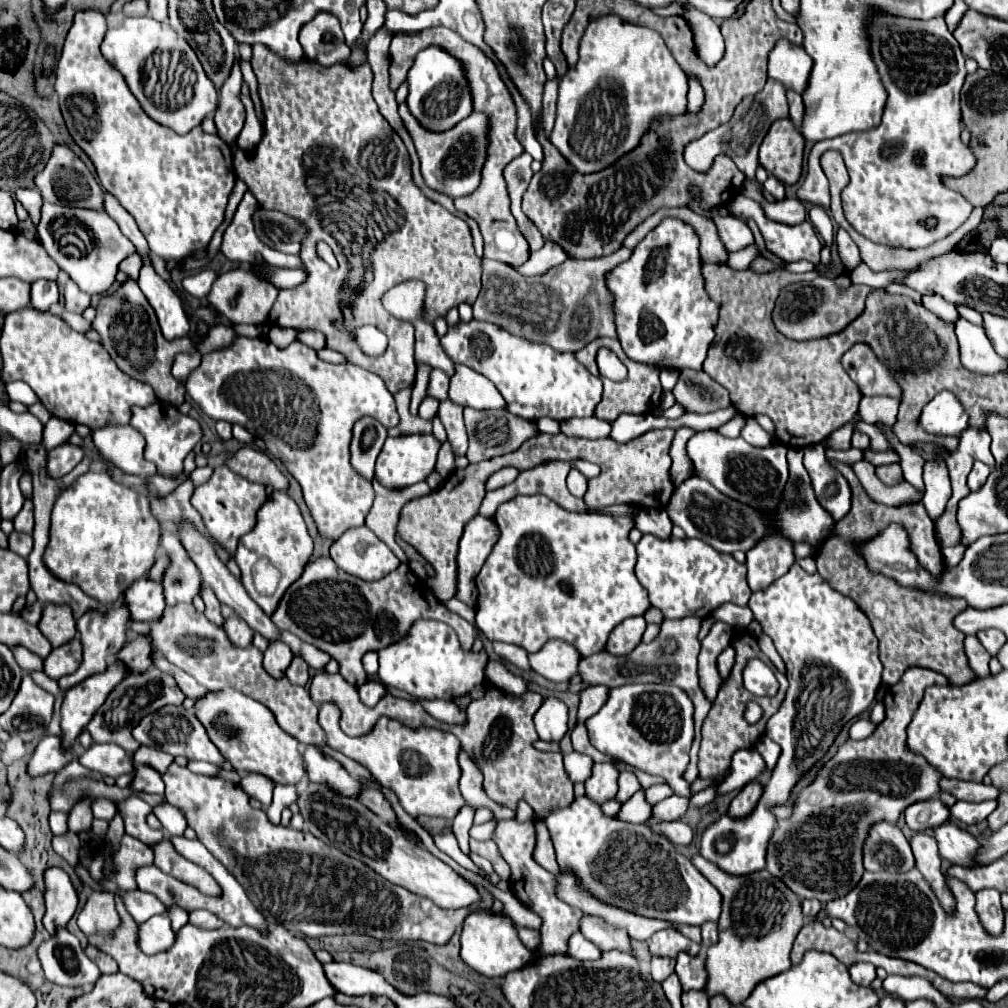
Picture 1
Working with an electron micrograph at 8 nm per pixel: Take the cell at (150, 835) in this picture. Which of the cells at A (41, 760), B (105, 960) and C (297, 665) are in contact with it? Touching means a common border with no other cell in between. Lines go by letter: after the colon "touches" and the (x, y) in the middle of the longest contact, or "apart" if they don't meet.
A: apart
B: apart
C: apart

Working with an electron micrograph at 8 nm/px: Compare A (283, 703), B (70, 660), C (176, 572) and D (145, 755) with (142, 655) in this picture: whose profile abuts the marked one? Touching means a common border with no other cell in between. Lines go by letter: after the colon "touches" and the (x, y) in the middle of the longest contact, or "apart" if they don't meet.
A: touches (149, 642)
B: apart
C: apart
D: apart

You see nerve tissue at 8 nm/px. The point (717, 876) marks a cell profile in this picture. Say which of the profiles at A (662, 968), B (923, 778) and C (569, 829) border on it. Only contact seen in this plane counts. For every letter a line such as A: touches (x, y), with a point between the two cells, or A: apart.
A: apart
B: touches (783, 884)
C: touches (711, 884)

